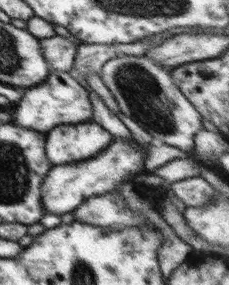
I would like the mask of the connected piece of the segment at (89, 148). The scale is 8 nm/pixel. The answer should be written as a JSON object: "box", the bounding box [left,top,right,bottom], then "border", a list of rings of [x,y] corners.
{"box":[45,121,113,166],"border":[[[93,121],[60,125],[45,136],[50,166],[95,158],[113,142],[110,132]]]}

